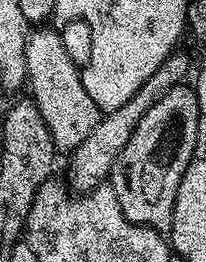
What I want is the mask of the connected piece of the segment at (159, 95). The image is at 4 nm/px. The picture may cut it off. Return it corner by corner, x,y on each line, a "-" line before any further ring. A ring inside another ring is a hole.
174,51
155,71
155,75
147,78
143,87
139,87
139,91
135,91
133,98
127,103
123,103
123,107
108,110
95,127
95,131
77,149
72,150
70,157
73,158
69,161
70,182
68,181
68,184
76,192
89,193
95,186
102,184
108,178
119,151
123,151
123,147
127,147
127,139
131,139
135,127
139,127
139,119
143,119
143,115
147,115
147,111
151,111
151,107
155,107
155,103
159,103
159,99
163,99
163,95
167,95
167,91
171,91
171,87
182,84
188,78
185,76
189,73
189,57
181,52

